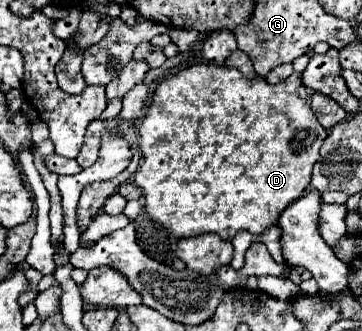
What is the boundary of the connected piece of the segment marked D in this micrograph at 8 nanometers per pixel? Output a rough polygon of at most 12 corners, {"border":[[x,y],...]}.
{"border":[[187,67],[139,127],[145,213],[259,235],[327,131],[297,77]]}

